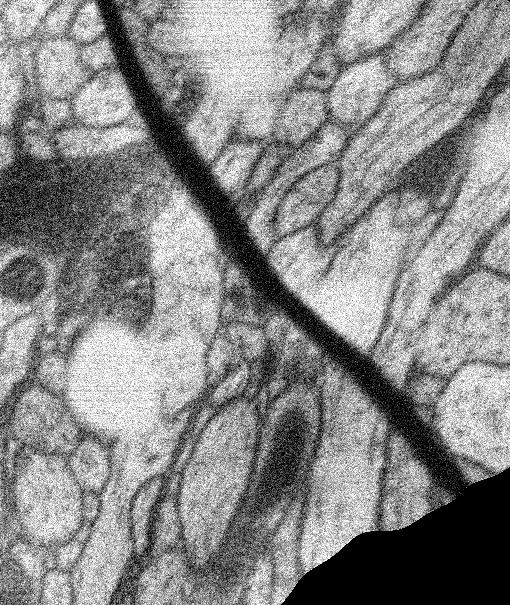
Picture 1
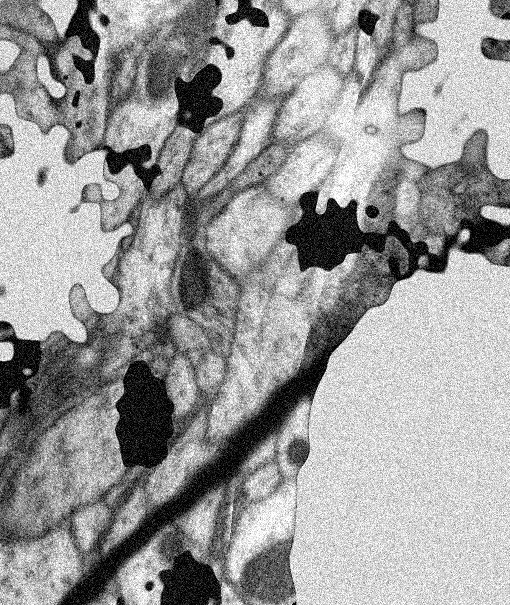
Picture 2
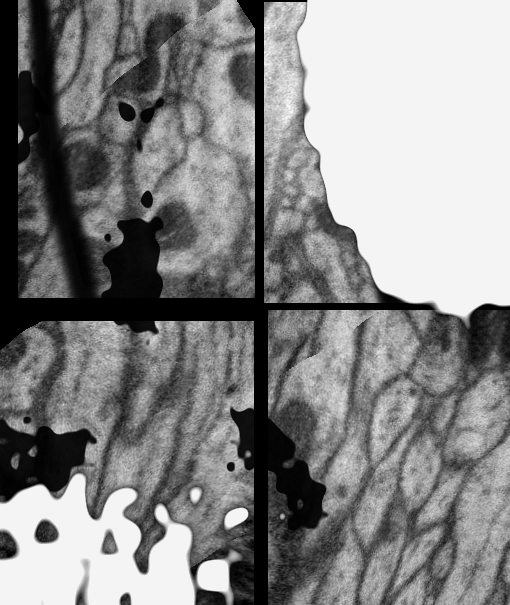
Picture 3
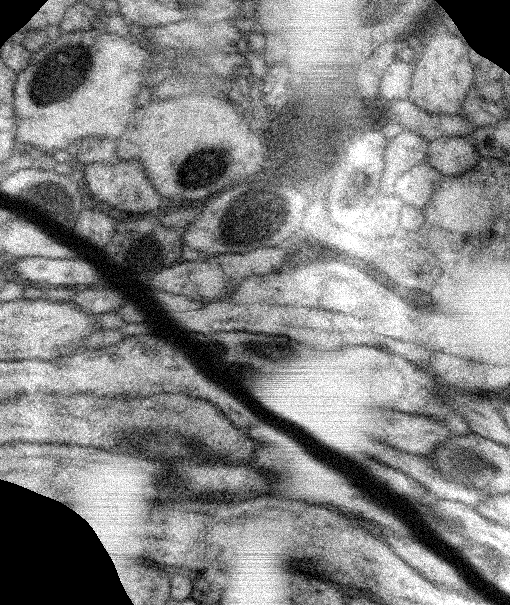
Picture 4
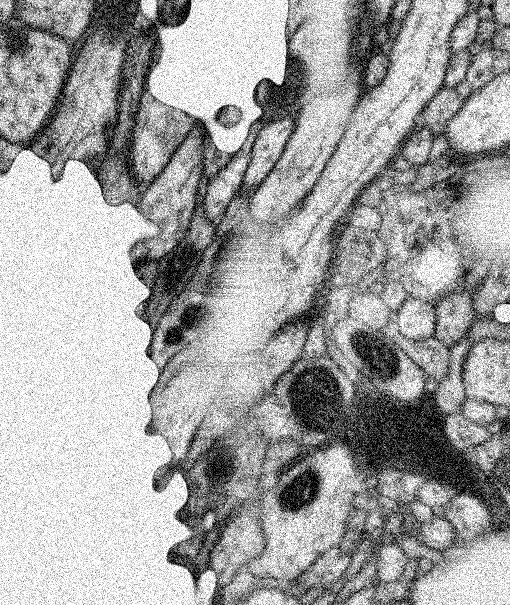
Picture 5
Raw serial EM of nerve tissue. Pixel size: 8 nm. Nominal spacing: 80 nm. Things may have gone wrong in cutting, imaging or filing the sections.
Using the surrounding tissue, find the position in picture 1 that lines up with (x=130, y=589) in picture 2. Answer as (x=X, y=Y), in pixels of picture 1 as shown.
(x=58, y=546)

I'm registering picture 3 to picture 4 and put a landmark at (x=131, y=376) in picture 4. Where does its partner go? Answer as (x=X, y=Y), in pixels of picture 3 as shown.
(x=228, y=433)

